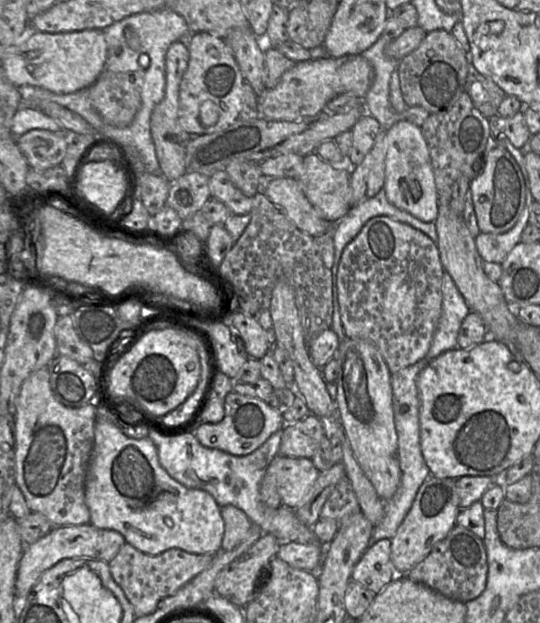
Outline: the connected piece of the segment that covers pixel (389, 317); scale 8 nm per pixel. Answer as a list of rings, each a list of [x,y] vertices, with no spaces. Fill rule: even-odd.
[[[387,216],[370,219],[344,248],[338,270],[338,301],[348,338],[374,344],[391,374],[423,359],[441,315],[444,268],[436,243]]]

